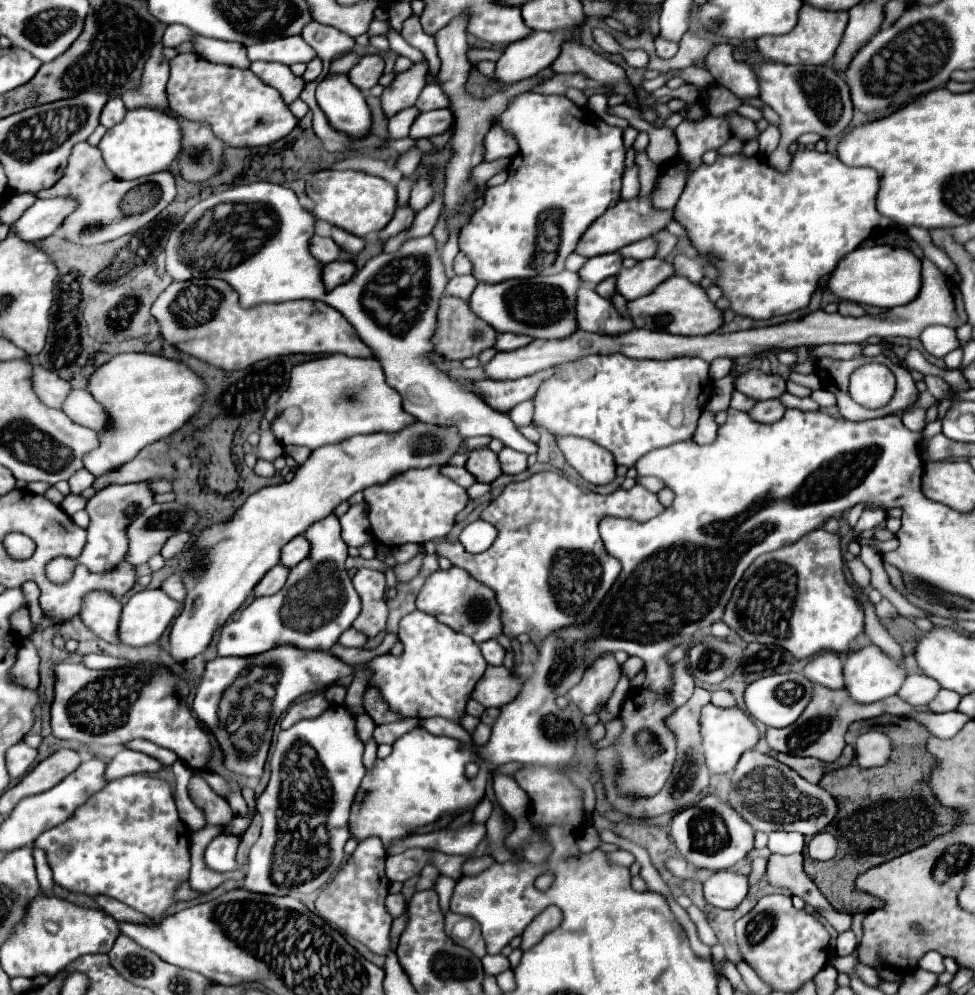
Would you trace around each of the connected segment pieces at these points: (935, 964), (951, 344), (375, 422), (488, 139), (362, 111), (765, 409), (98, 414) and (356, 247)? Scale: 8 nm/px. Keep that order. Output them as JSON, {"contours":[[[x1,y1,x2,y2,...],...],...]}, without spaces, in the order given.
{"contours":[[[927,952,921,960,919,960,919,968,927,970,927,972,933,972,933,974,941,974,945,970,945,964,943,964,943,956,939,952]],[[945,326,925,328,925,332,921,334,921,342,923,342,923,348,935,358,945,358,951,350,959,348,959,340,955,336,955,330,945,328]],[[329,354,293,366,289,388,277,402,277,418,271,422,271,432,283,446,307,446,311,450,325,444,337,444,357,434,399,432,409,426,411,416,401,408,401,396,385,384,385,374,375,358,351,358,345,354]],[[493,124,493,128,485,136,485,160,497,160,505,156,513,156,519,152,519,144,513,138,513,134,505,132,499,124]],[[325,74,321,78,321,82,317,84,317,102,321,106,321,110,327,114,329,118,329,124,347,134,347,136,365,136,371,128,371,112,367,108,367,102,365,102,365,96,359,88,355,88,349,80,347,74]],[[765,400,765,402,757,402,753,410,749,410,749,416,757,422,763,422,763,424,769,424,769,422,777,422,783,418,785,414,785,406,779,402,779,400]],[[73,390,69,394,69,400,65,400,63,412,77,424,93,428,97,432,105,432,111,428,109,414,105,408,93,400,93,396,87,390]],[[333,226,331,228,331,238,345,250,345,252,361,252,363,250,363,246,365,246,365,240,363,238,359,238,359,236,355,236,355,234,349,234,349,232,345,232,343,228,337,228,337,226]]]}

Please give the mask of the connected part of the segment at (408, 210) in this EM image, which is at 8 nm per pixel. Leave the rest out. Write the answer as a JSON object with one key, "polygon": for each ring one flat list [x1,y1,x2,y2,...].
{"polygon":[[409,204,399,206,399,208,395,210,393,220,391,220,391,222,389,222,381,232,379,232,381,242,385,242,389,236,395,236,397,232,401,232,401,230,409,228,409,226,411,226,411,222,413,222,413,218,415,218,415,210,413,210]]}

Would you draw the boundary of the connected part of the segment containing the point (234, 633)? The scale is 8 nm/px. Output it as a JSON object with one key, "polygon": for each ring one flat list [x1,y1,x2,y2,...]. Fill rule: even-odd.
{"polygon":[[329,514,309,526,305,538,311,542,311,554,291,568,285,588,273,596,253,598,253,602,241,610,239,620,231,620,223,626,217,644,219,656,255,656,277,646,329,650,339,636,351,628,361,612,361,600,349,574,345,574,345,560,349,554,341,538,339,520]]}

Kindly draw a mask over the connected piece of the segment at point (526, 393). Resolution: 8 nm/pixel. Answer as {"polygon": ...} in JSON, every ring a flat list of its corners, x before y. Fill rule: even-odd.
{"polygon":[[541,370,533,376,527,378,519,378,519,380,483,380,483,382,475,382,475,386,471,390,475,390,475,394,481,394,485,404,489,404,493,410,497,412,511,412,517,404,529,400,535,396,537,388,541,386,543,380,551,378,555,372,551,370]]}

